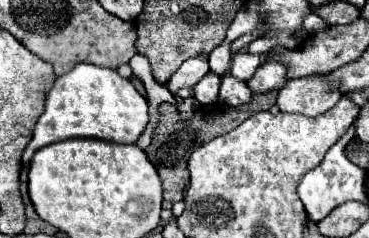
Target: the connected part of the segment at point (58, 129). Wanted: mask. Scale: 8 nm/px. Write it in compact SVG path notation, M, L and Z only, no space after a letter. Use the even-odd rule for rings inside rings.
M75 64L63 76L57 76L53 88L47 92L45 112L35 124L33 138L23 152L23 164L29 164L33 152L41 146L67 138L101 138L119 144L137 142L147 126L147 100L141 96L131 80L119 76L117 70L97 64Z

